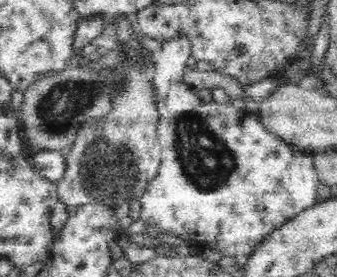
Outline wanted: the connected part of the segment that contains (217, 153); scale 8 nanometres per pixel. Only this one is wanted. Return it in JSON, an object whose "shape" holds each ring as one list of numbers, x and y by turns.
{"shape":[[177,31,173,37,165,39,162,42,161,51,157,55,155,65,151,69,152,77,154,78,154,87,156,87,156,107,159,108,159,120,160,130,159,136,161,137,161,146,163,146,162,165,160,174,157,175,157,179,153,181,152,186,149,187,143,197,140,199,142,205,142,219,147,223,146,225,156,226,158,230,170,230,171,234,179,242,191,244,195,243,207,243,209,249,213,249,217,252,221,252,223,256,233,257,237,260,244,260,256,248,266,239,267,235,272,231,275,231,278,227,281,227,286,221,289,221,297,213,305,211,305,208,311,207,311,205,317,203,317,189,320,186,318,182,318,174,314,167,314,156,306,154,299,147,295,147,292,144,289,145,281,136,277,136,275,132,269,131,269,127,263,124,263,120,258,117,255,121,255,117,250,115,241,115,239,117,239,123,235,123,235,117,237,113,227,113,227,111,235,111,230,106,219,105,215,102,215,105,209,105,209,121,175,121,175,119,201,119,201,111,203,111,202,100,194,93,193,87,190,87,182,79,183,69,187,63,187,58,192,55,192,43,190,37,184,33,184,31]]}

